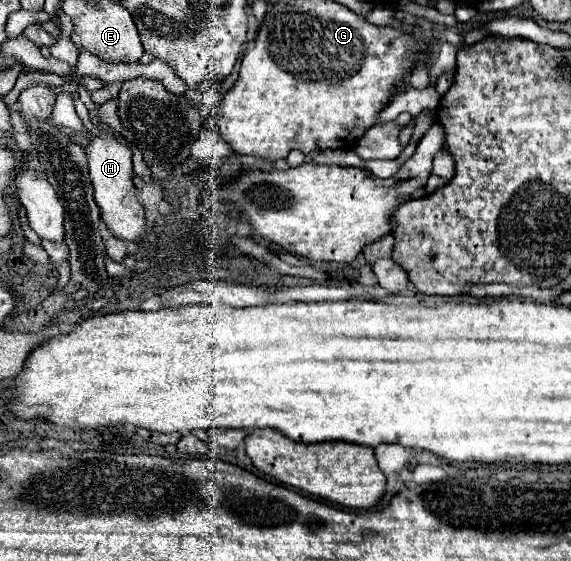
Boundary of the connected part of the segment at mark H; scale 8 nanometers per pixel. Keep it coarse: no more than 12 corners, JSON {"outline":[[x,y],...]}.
{"outline":[[100,130],[86,146],[96,204],[112,234],[142,238],[132,152]]}

